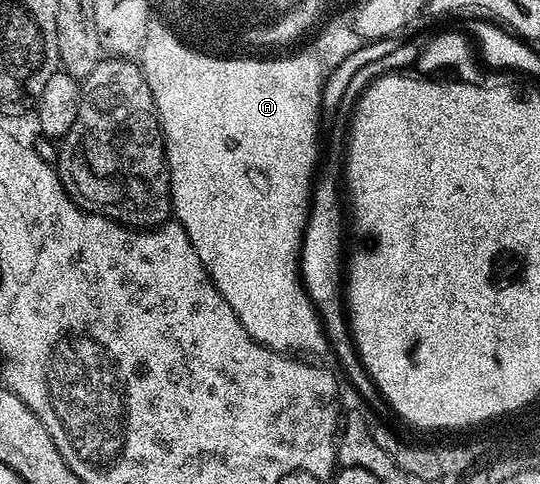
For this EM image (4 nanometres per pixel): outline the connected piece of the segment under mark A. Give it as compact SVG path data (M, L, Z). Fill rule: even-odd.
M150 23L145 30L145 42L143 43L143 51L141 53L141 67L149 90L153 90L153 102L157 106L157 114L159 115L159 125L163 127L163 147L167 149L167 169L169 170L169 178L171 179L171 207L173 209L174 219L183 227L185 234L189 234L189 242L193 246L193 250L197 250L197 258L201 258L201 262L205 266L205 270L210 274L211 280L217 286L217 290L221 290L221 294L225 298L225 302L229 302L229 306L233 306L233 314L237 314L237 318L241 322L241 326L245 326L245 330L259 344L265 345L266 348L272 348L274 352L282 352L284 354L306 354L311 358L319 358L324 351L328 351L327 334L323 331L323 323L319 321L319 314L316 312L311 300L307 297L307 291L303 289L303 282L299 275L299 250L303 246L303 231L307 225L307 211L311 208L311 185L313 177L316 175L315 159L319 156L319 132L320 125L320 104L322 102L323 87L317 83L317 69L315 68L315 60L307 60L304 64L294 64L285 66L257 66L255 69L249 66L233 66L223 69L210 62L210 60L202 60L201 58L191 58L189 53L181 50L180 46L175 44L172 35L168 31L164 31L164 26L157 23Z

